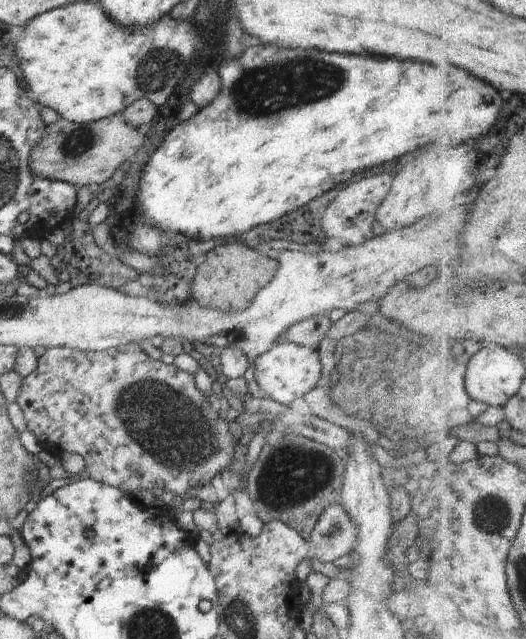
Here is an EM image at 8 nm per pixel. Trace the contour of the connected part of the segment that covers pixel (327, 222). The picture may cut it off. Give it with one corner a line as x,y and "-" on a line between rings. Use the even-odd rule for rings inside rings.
380,174
372,178
364,178
358,182
348,184
344,190
340,190
335,200
330,202
326,209
320,208
318,217
320,218
318,226
328,238
340,238
348,245
362,245
371,240
374,236
372,227
375,223
377,209
388,195
392,182
393,174

